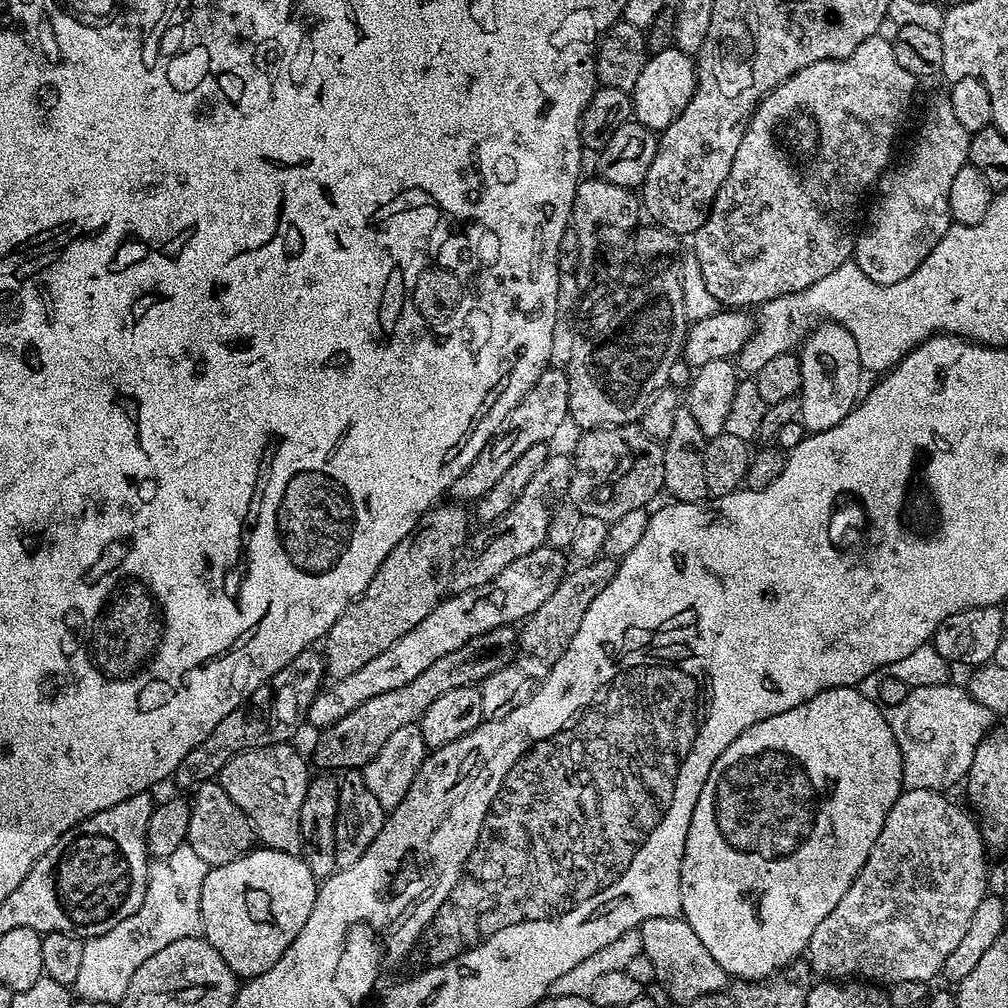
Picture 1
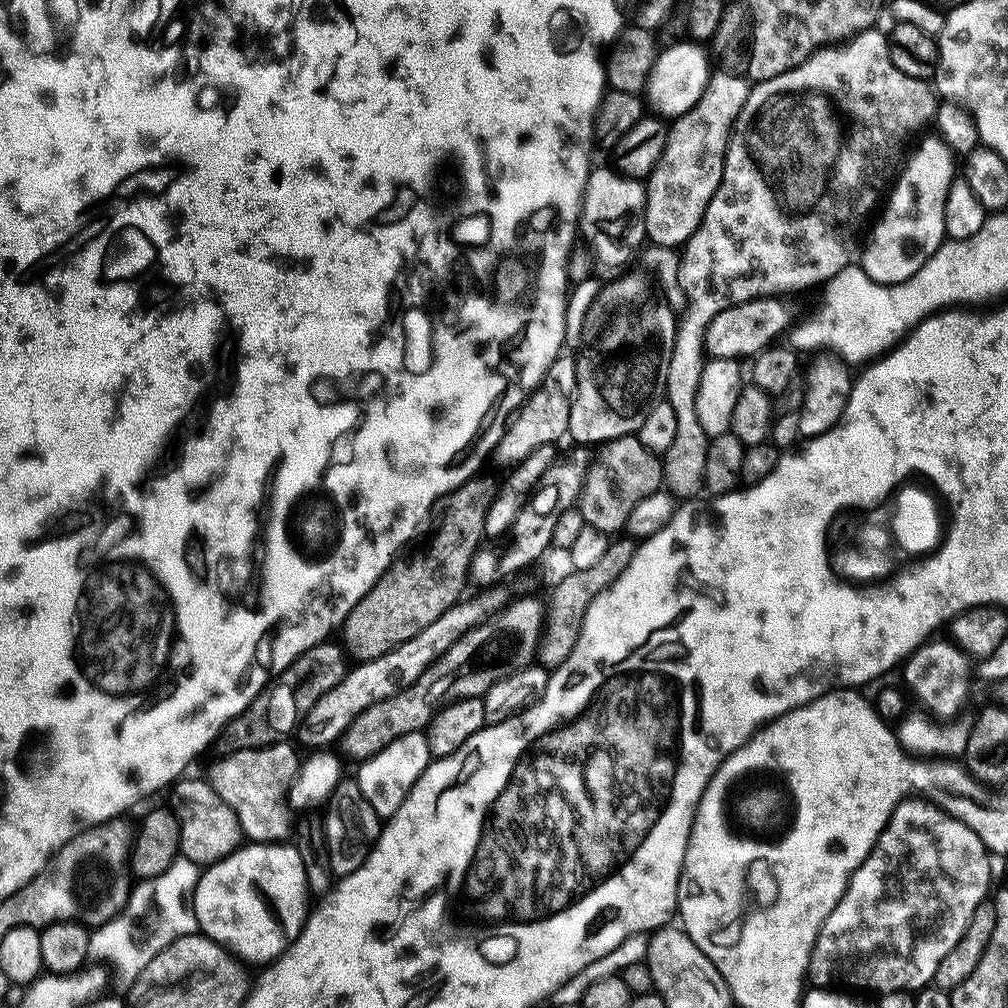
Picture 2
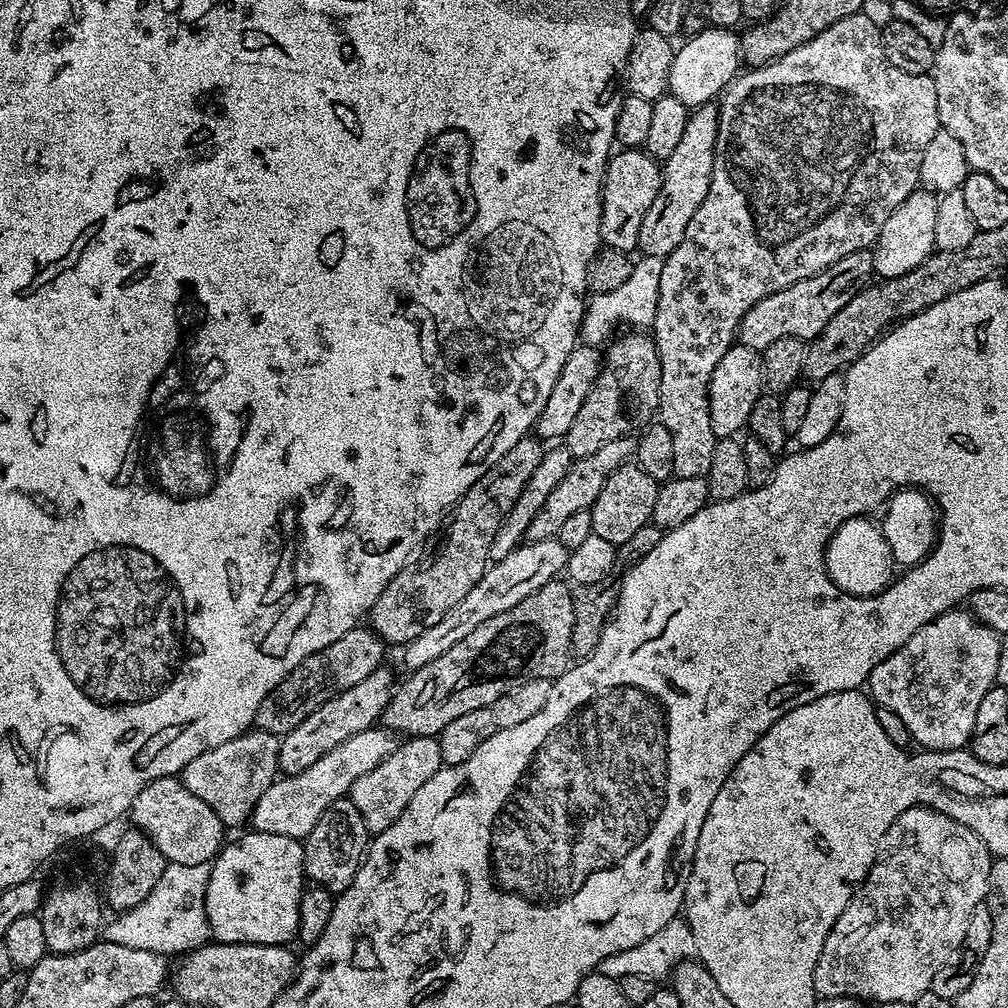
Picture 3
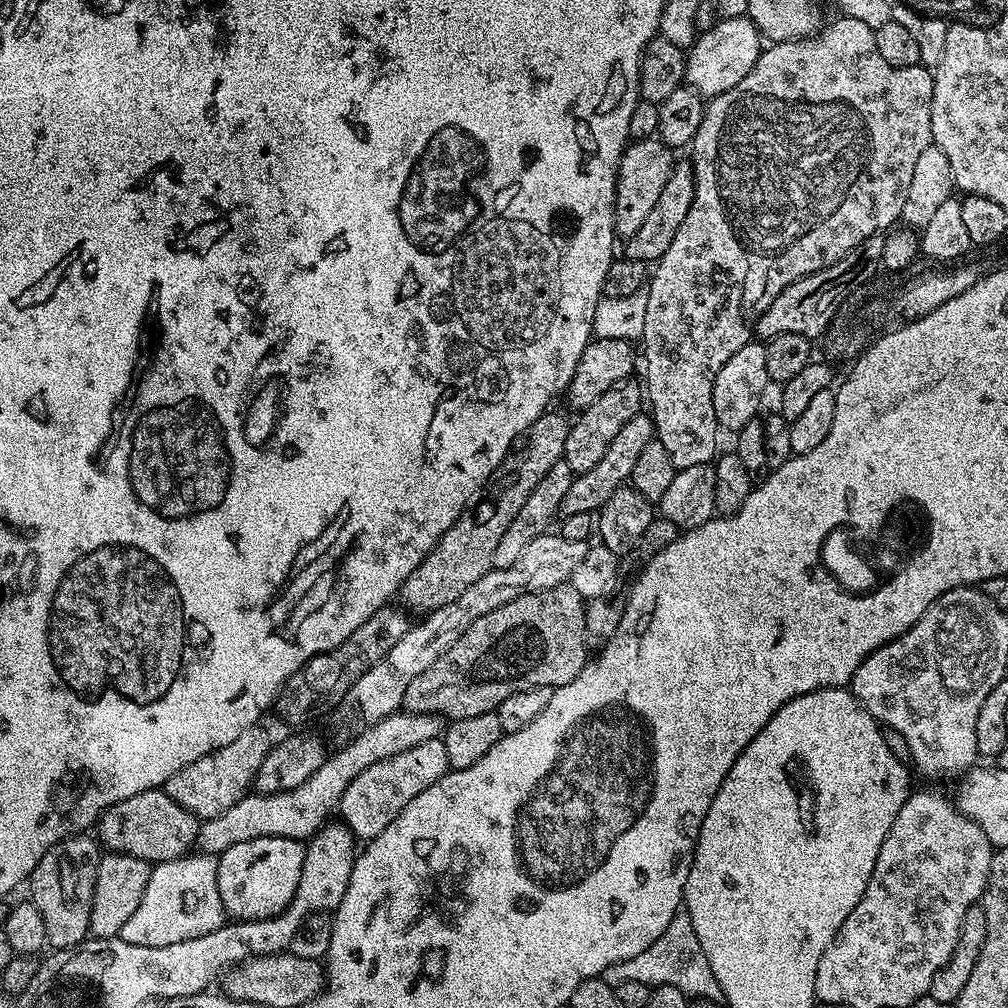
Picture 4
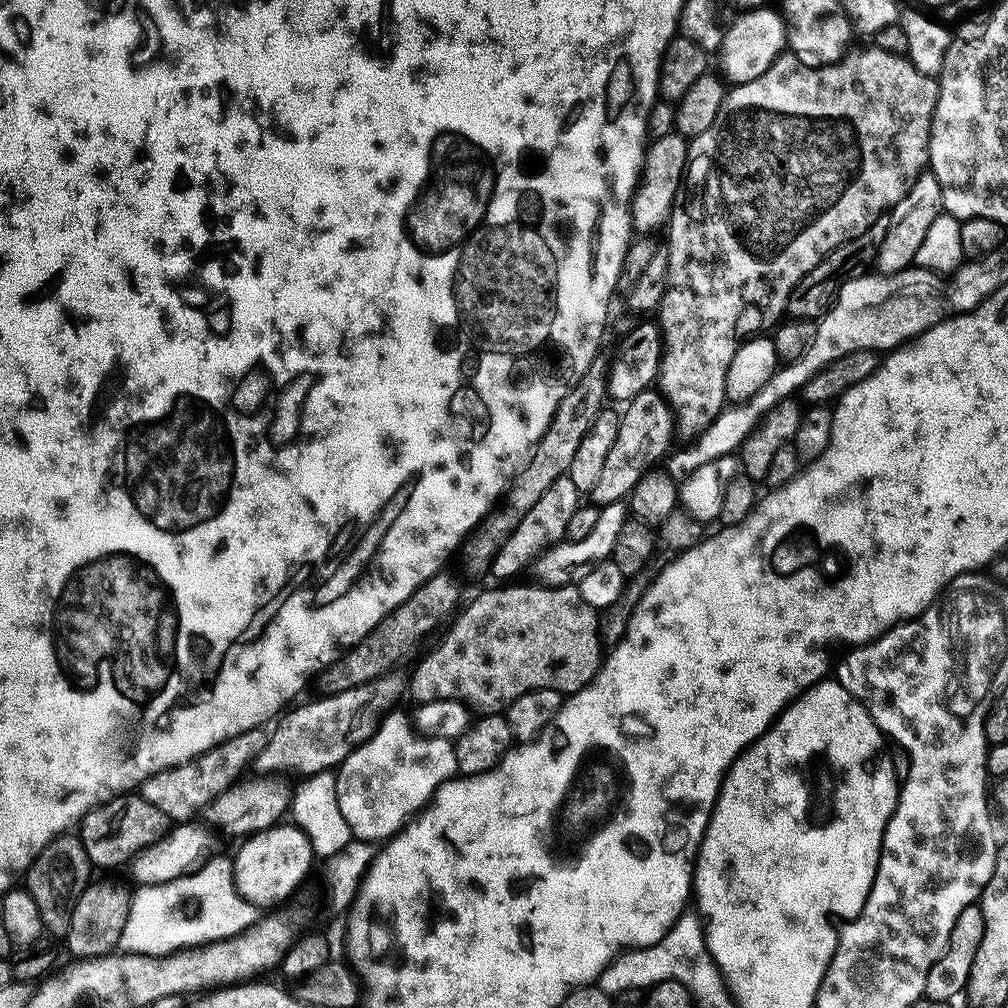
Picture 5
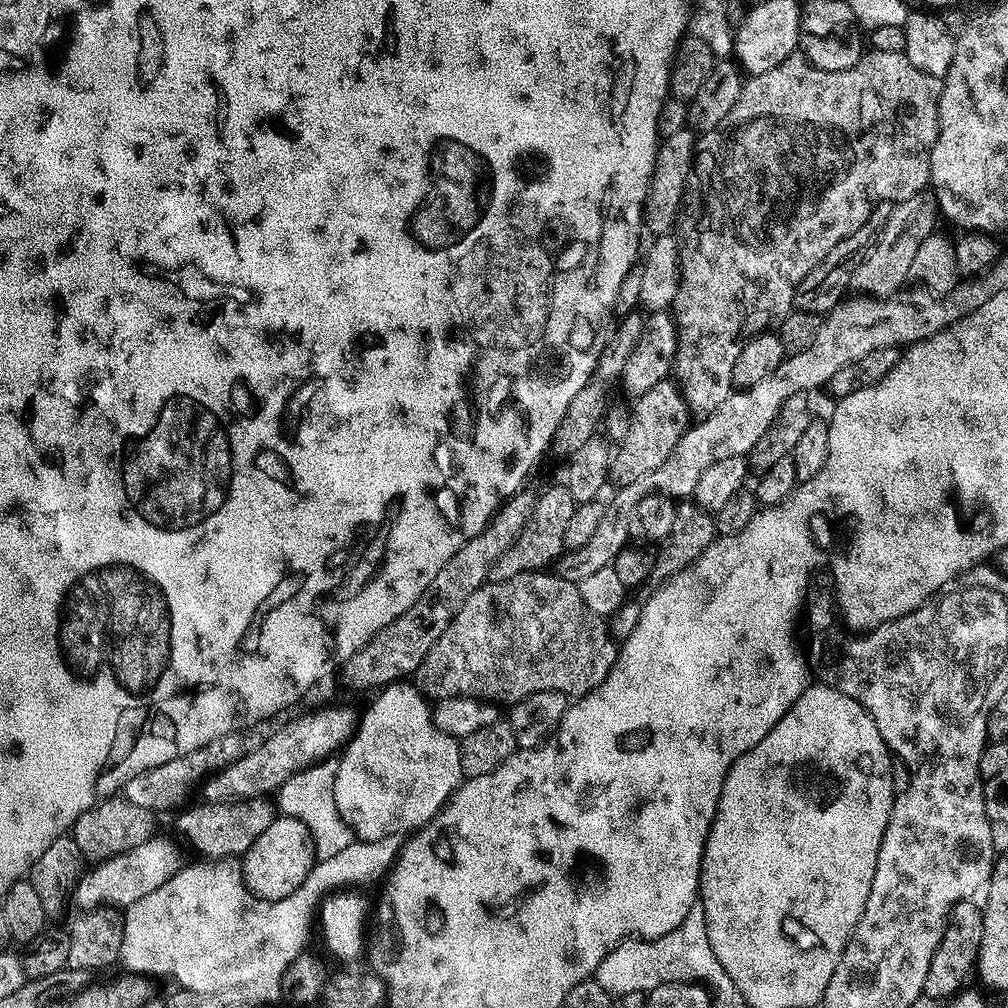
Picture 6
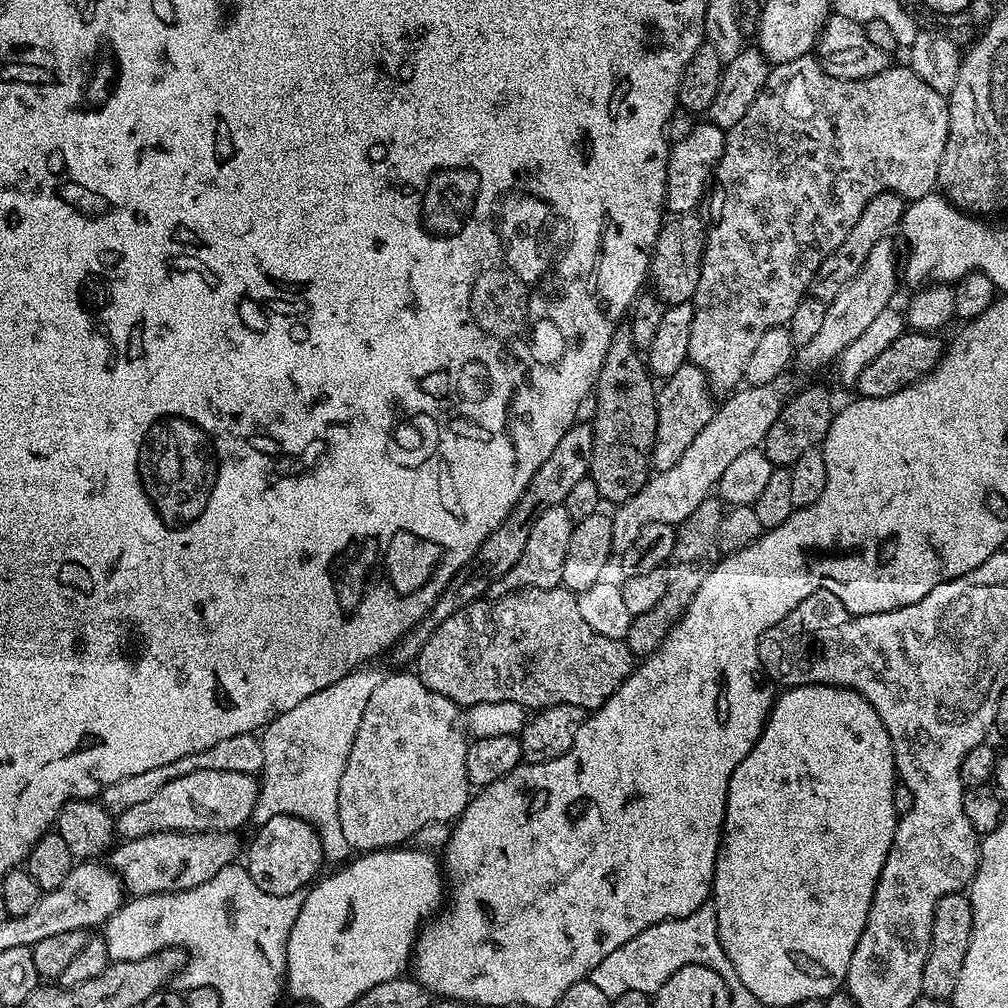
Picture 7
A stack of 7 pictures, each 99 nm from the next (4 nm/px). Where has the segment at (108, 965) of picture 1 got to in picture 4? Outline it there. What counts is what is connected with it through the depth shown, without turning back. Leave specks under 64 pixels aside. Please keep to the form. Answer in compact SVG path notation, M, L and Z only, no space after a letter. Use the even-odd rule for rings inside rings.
M188 854L183 859L157 863L146 894L142 894L138 910L130 914L130 922L122 926L119 939L134 946L170 946L218 930L225 923L226 913L218 894L217 863L212 854Z

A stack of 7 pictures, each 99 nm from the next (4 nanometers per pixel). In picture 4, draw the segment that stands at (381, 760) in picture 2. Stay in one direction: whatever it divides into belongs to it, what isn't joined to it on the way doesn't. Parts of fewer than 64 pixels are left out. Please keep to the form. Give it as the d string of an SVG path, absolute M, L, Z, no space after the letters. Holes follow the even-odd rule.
M443 739L422 742L422 746L414 746L414 750L406 750L402 754L394 754L394 758L386 758L382 762L374 762L352 782L346 786L346 794L342 794L338 809L343 823L348 825L352 835L361 841L367 842L372 837L382 834L398 814L422 790L426 790L434 782L438 782L449 771L448 759L446 758L446 746Z

